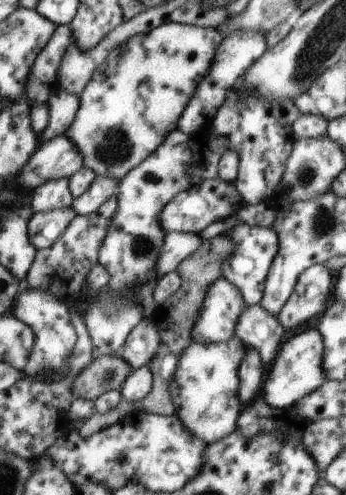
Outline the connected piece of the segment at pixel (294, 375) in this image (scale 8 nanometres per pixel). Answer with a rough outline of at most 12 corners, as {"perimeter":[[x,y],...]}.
{"perimeter":[[316,323],[289,334],[261,385],[287,411],[327,380]]}

